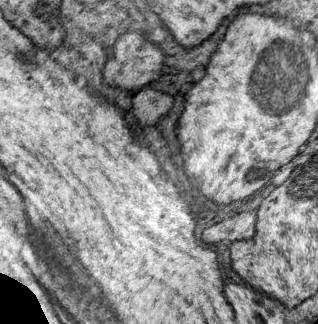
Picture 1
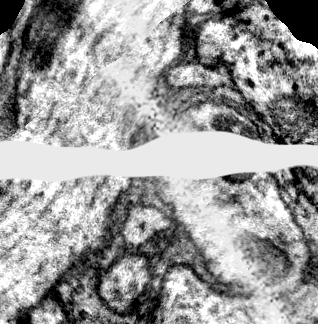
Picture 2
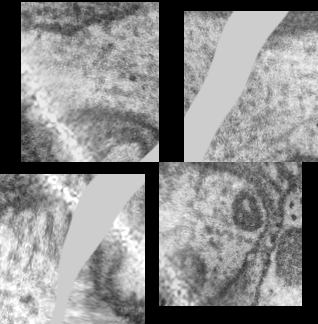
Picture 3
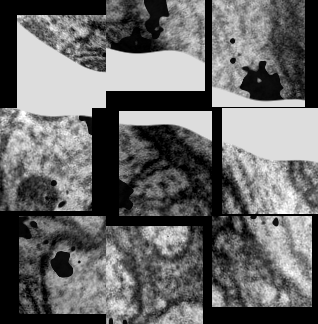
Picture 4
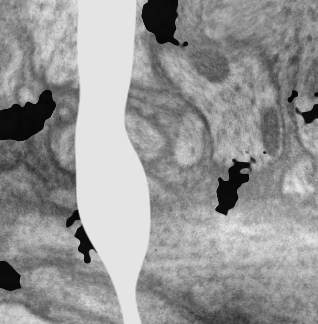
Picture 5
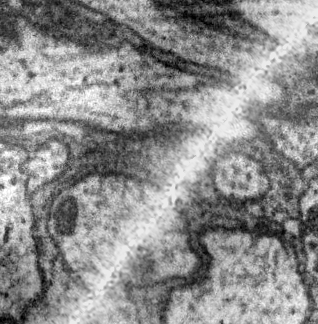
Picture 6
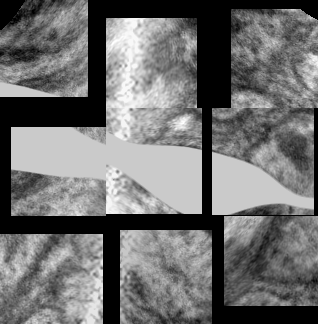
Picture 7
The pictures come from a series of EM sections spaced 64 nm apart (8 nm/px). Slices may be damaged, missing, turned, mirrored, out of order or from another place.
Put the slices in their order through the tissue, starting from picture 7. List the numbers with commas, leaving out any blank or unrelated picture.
7, 6, 5, 4, 3, 2, 1

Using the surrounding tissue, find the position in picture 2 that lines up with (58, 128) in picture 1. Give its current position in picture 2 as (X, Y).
(45, 235)

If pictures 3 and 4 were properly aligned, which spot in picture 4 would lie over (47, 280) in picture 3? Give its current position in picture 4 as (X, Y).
(105, 266)

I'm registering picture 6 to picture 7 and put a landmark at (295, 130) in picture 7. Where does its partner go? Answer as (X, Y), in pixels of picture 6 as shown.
(256, 246)

